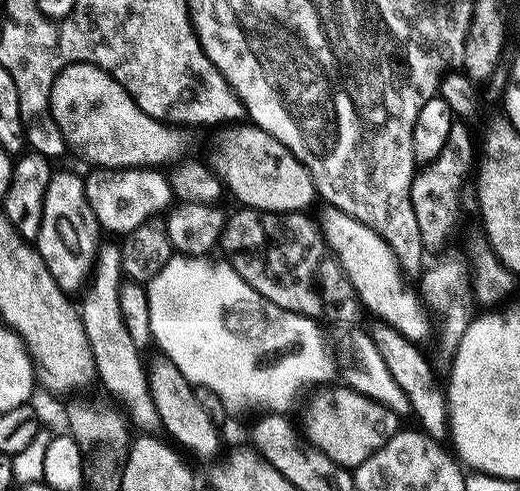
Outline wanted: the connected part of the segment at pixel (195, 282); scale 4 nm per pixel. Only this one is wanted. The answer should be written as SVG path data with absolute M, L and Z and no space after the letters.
M173 255L168 262L166 263L166 267L162 267L162 271L158 271L158 275L154 275L151 279L146 283L146 288L148 290L148 302L150 303L150 331L152 332L151 340L156 341L155 348L159 350L159 352L167 355L169 359L174 363L174 367L178 367L178 371L182 371L182 375L186 375L186 379L189 383L192 384L196 389L209 389L210 391L214 391L214 395L218 395L218 399L222 399L222 403L224 404L224 412L225 414L232 415L232 413L244 413L247 409L264 409L260 411L267 411L272 415L284 415L289 411L288 407L292 403L292 399L295 397L296 392L299 391L302 385L308 385L314 381L320 381L316 383L328 383L328 381L332 377L334 377L334 361L330 356L330 351L324 347L324 341L320 335L321 326L317 324L315 320L311 317L304 317L301 313L295 313L294 311L286 311L282 307L278 307L274 303L270 303L270 299L266 299L262 295L258 295L258 291L254 291L254 287L250 287L250 283L246 283L246 279L242 279L242 275L238 275L238 271L234 271L234 267L230 264L227 259L219 259L220 261L211 261L213 258L211 256L205 255L203 257L190 257L187 255Z

